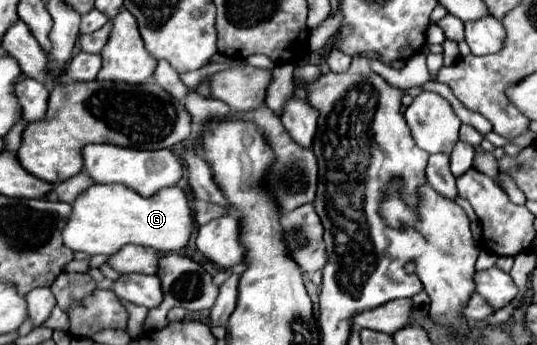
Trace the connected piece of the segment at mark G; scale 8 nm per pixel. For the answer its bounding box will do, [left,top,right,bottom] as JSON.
[62,183,194,255]

